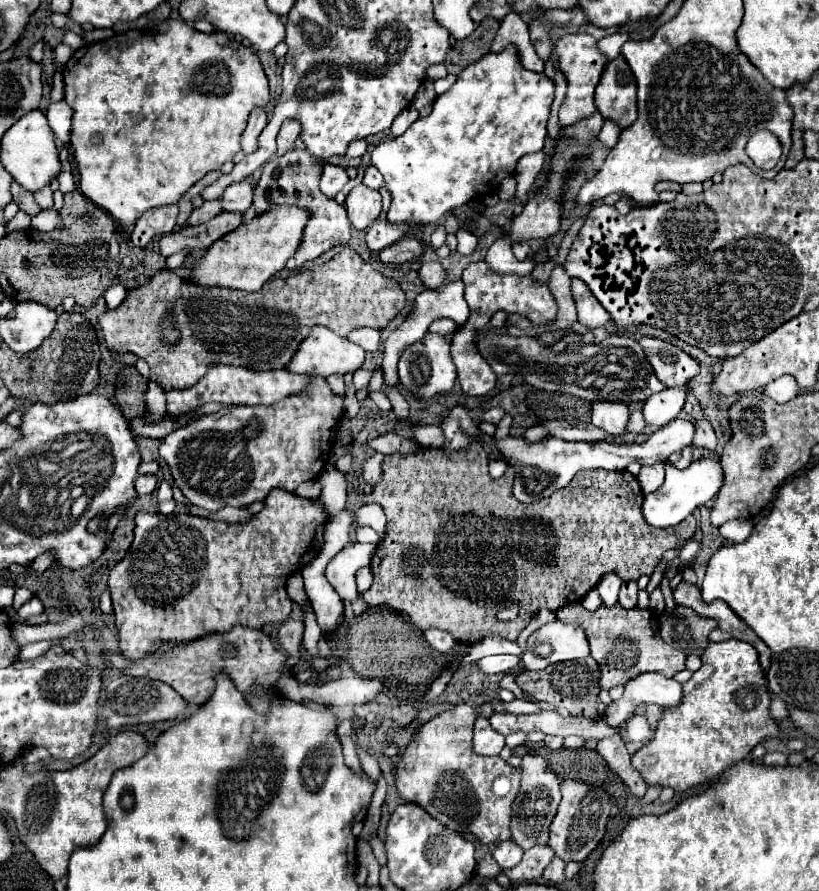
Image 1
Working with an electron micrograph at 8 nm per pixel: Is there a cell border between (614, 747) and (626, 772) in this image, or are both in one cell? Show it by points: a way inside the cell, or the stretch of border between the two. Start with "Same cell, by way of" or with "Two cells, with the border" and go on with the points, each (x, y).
Same cell, by way of (615, 760)

